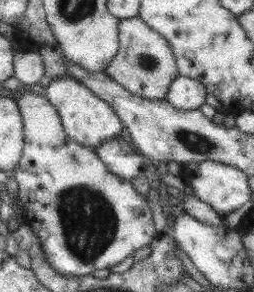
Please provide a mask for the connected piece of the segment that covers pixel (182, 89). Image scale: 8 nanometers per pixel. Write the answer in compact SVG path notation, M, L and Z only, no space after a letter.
M179 75L169 86L165 99L177 109L199 109L207 99L207 88L195 78Z

